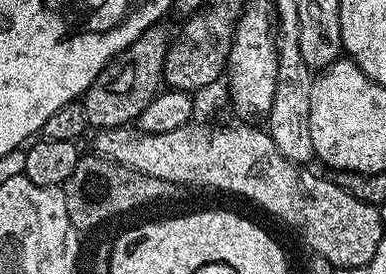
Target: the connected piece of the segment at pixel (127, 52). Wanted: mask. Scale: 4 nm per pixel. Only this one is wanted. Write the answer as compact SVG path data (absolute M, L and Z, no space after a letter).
M155 25L140 33L140 37L132 41L132 45L128 45L111 59L110 64L98 74L96 81L92 81L81 100L86 111L86 122L91 128L126 127L133 124L140 117L140 113L144 113L144 109L148 109L148 105L163 86L162 70L171 42L172 35L162 25Z

